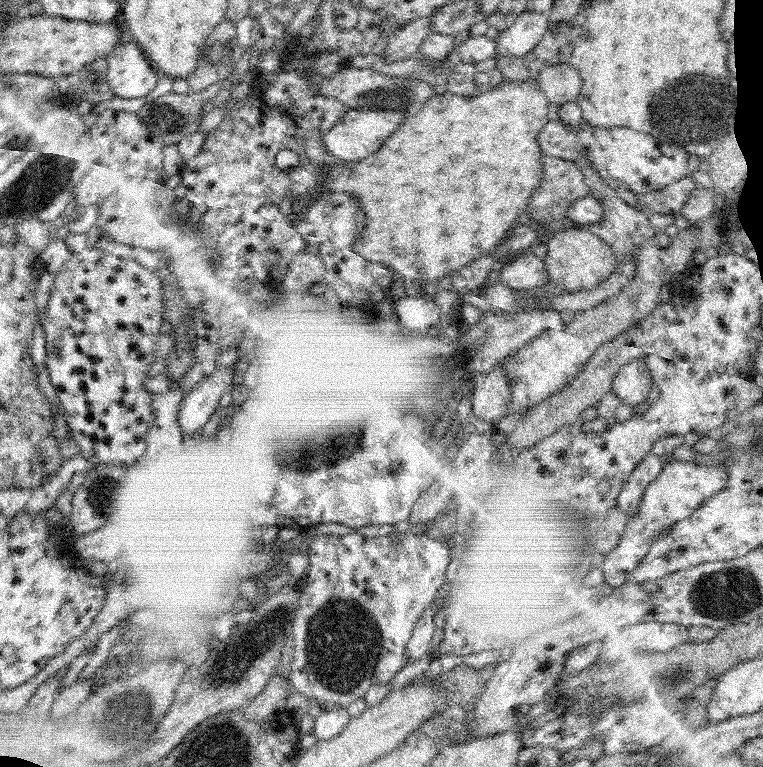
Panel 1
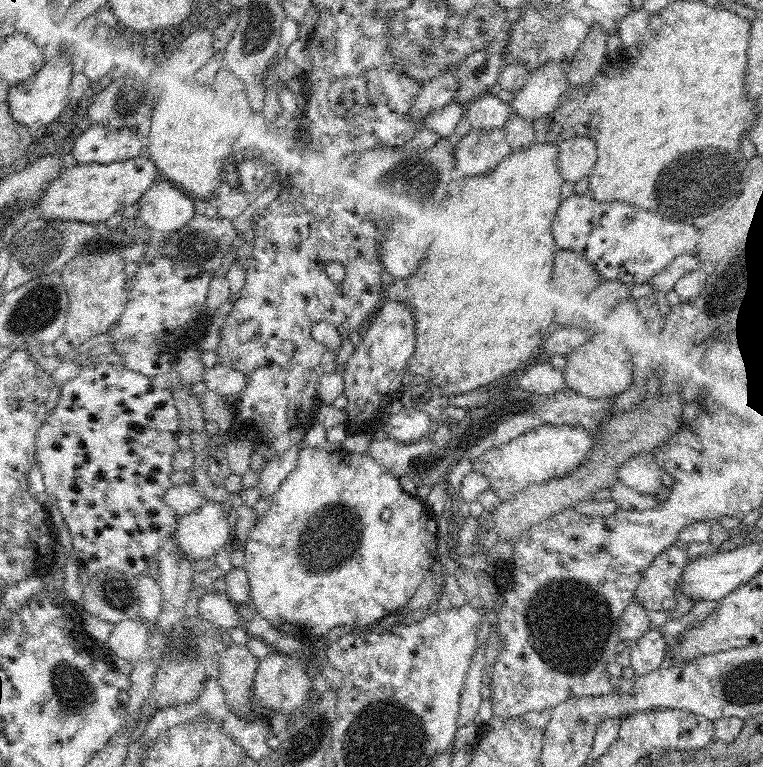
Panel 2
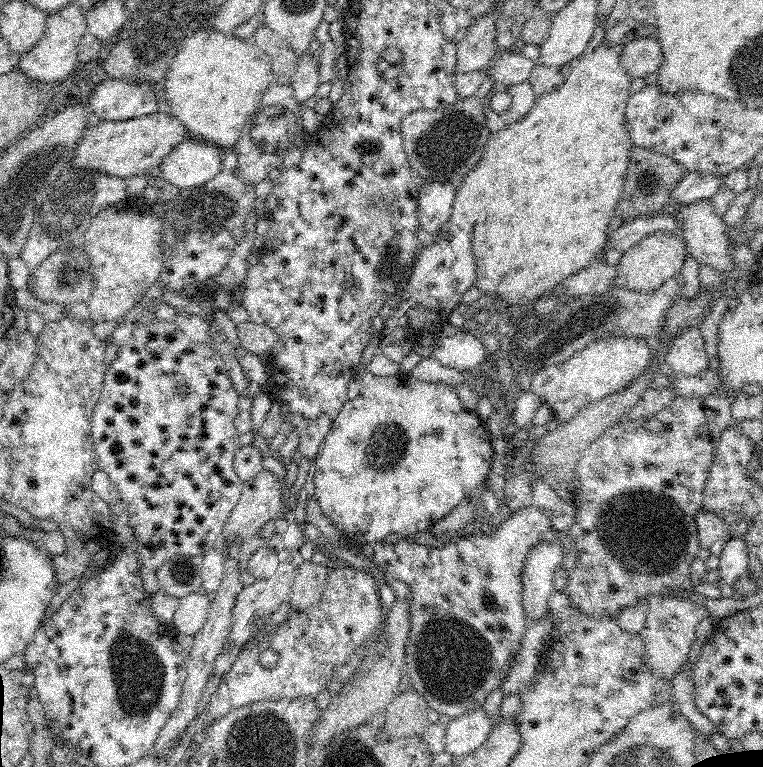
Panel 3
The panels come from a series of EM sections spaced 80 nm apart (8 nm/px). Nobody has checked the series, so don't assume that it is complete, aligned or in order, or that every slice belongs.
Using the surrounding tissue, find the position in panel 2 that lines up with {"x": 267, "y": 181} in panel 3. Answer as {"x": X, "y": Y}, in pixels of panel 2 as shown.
{"x": 239, "y": 221}

